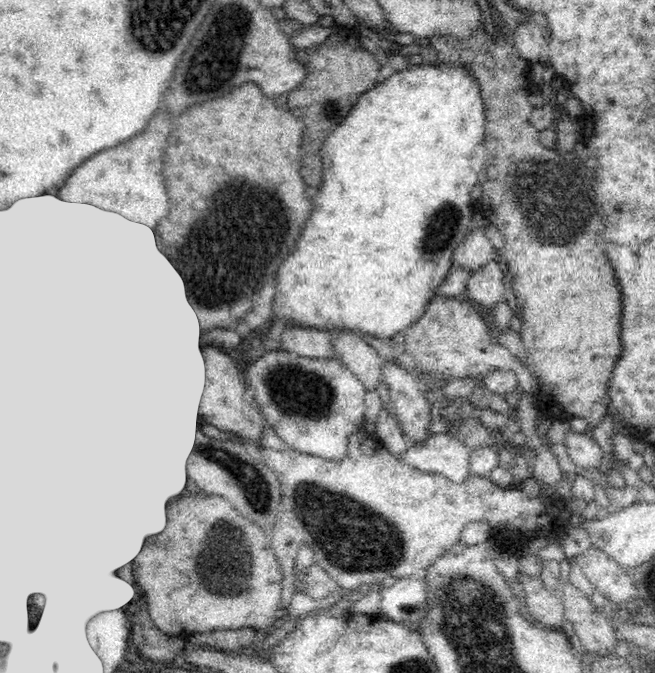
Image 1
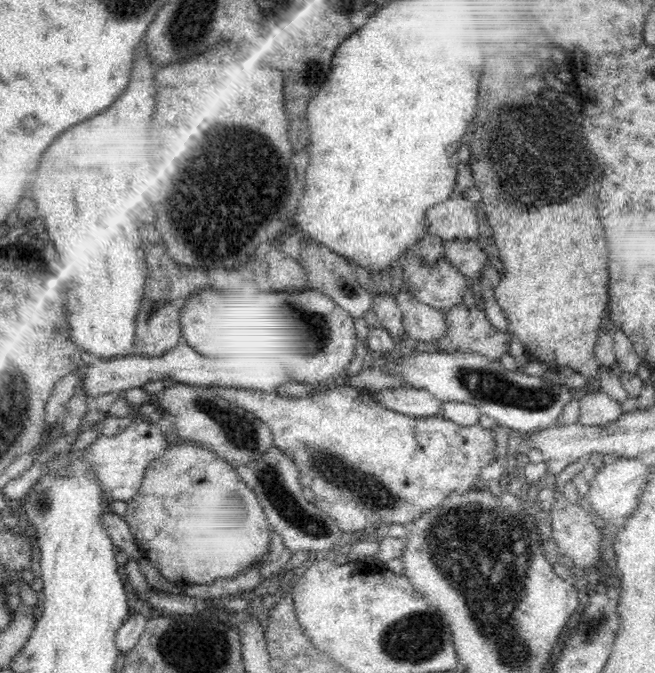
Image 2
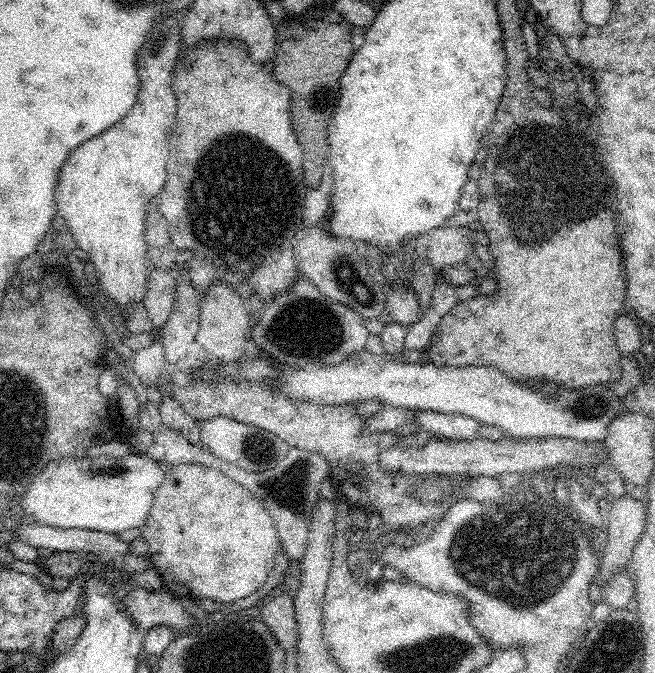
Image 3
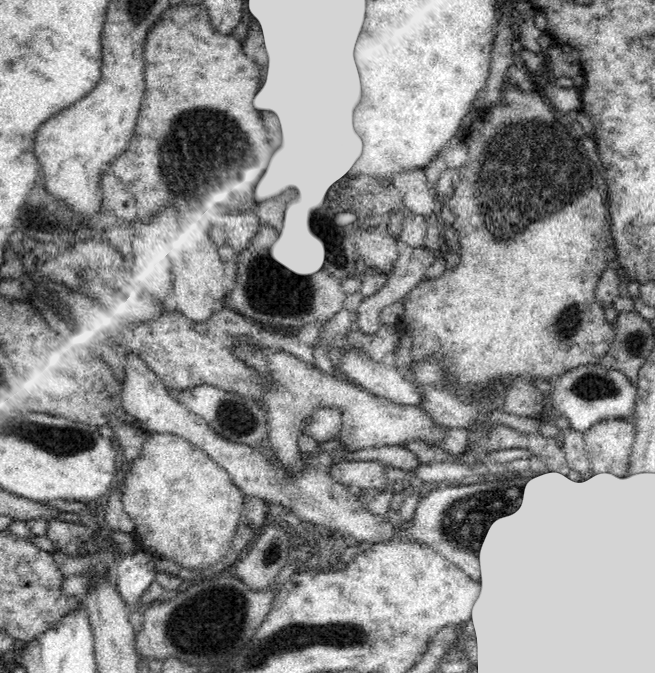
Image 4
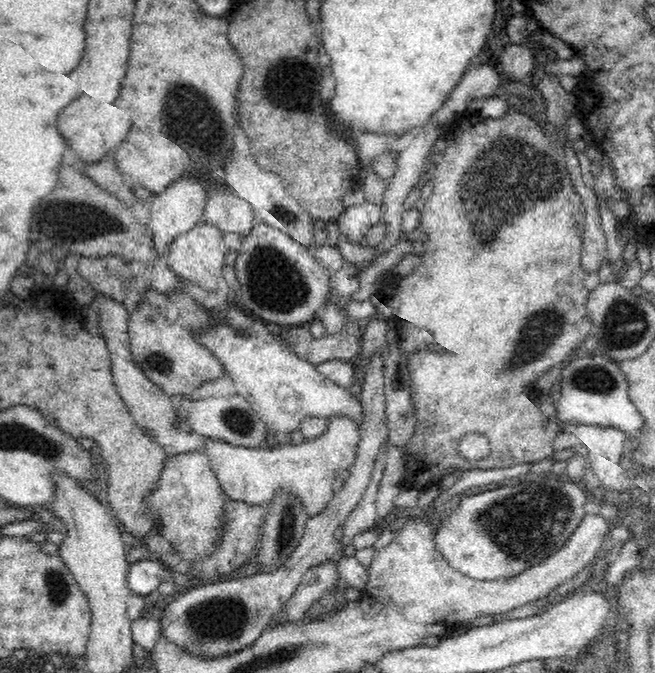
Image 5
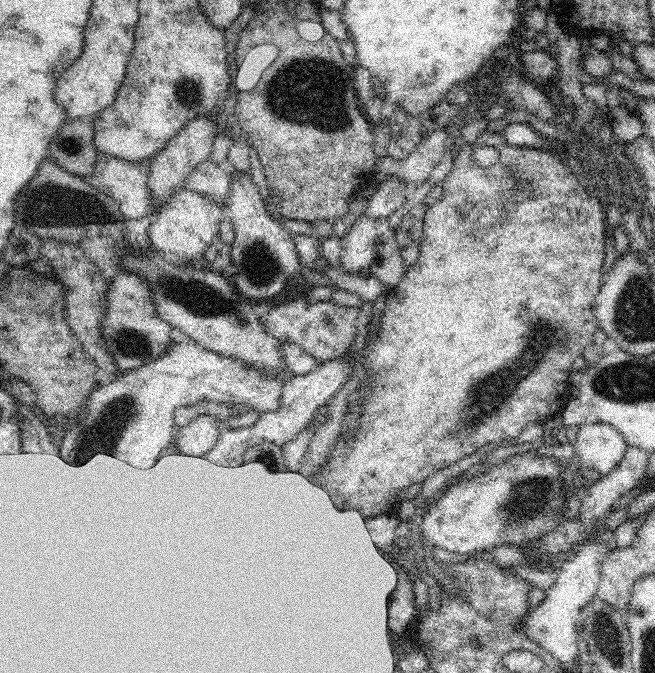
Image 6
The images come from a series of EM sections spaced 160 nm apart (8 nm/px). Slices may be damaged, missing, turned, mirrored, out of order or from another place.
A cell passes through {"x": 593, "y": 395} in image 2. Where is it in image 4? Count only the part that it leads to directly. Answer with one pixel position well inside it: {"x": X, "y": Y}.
{"x": 610, "y": 444}

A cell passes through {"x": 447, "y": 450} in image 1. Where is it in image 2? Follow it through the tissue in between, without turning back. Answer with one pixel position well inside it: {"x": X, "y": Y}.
{"x": 417, "y": 404}

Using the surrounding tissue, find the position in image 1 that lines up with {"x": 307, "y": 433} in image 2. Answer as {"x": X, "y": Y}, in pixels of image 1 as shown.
{"x": 306, "y": 473}

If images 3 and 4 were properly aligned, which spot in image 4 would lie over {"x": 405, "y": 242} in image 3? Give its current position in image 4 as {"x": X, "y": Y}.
{"x": 388, "y": 222}

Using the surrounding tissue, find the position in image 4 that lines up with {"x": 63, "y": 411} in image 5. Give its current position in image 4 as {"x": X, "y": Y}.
{"x": 56, "y": 398}

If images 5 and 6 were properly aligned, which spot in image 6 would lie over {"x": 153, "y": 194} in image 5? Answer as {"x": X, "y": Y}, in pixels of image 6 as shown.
{"x": 142, "y": 186}

